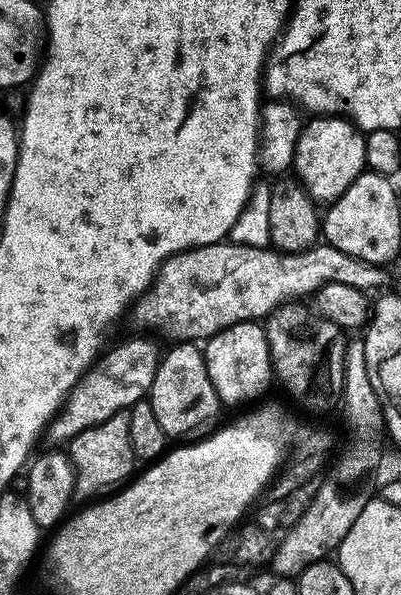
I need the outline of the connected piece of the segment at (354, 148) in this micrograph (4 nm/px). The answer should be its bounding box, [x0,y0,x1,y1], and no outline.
[293,116,367,204]

